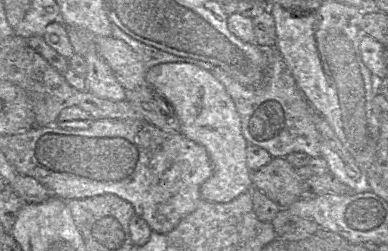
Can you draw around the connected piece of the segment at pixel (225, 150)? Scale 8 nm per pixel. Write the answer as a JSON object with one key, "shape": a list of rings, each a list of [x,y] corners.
{"shape":[[[167,62],[147,69],[146,82],[169,104],[179,120],[180,133],[202,145],[213,166],[212,175],[201,185],[200,197],[213,203],[228,203],[253,188],[246,165],[248,142],[241,129],[240,116],[225,87],[213,74],[187,62]]]}

